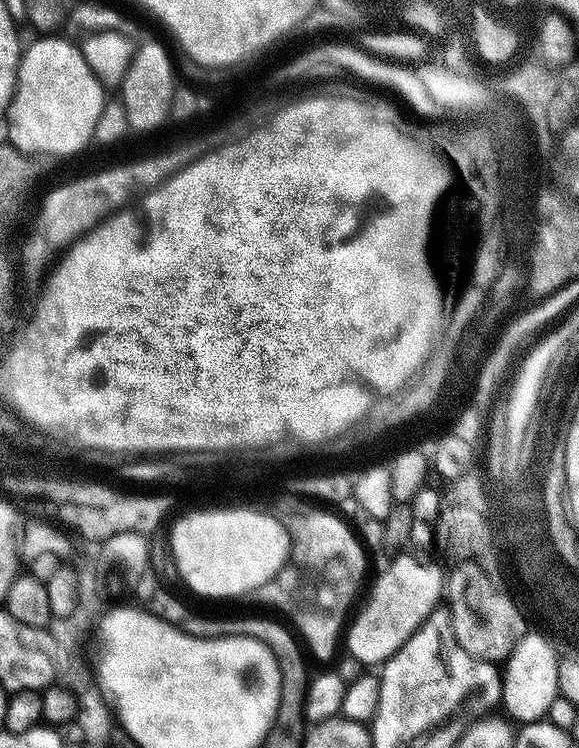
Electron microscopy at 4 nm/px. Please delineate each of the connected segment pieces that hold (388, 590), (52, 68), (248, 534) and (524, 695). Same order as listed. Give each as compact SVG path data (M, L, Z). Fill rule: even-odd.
M400 556L397 560L392 560L388 564L388 569L385 570L384 573L381 574L380 577L377 578L376 581L372 584L372 593L368 596L368 601L364 604L364 609L361 610L360 613L356 616L356 621L353 622L352 625L350 623L347 625L346 628L346 638L348 634L348 648L346 648L347 655L353 656L354 658L358 658L361 664L365 666L371 666L371 664L376 664L375 666L383 665L384 661L388 660L391 656L394 655L402 645L405 644L410 637L424 625L424 619L430 615L434 609L438 607L441 603L442 597L445 595L446 592L446 576L445 573L442 571L440 573L440 568L436 564L431 564L428 560L419 560L416 556Z
M44 34L23 49L16 88L8 103L7 143L30 156L72 156L93 143L98 114L106 103L105 85L92 72L83 52L60 34Z
M220 510L209 516L195 512L181 515L172 527L170 556L176 559L176 568L192 592L200 596L240 596L247 597L256 587L281 575L284 563L290 560L290 539L281 524L272 524L269 516L254 516L252 510Z
M525 631L512 647L512 653L502 664L502 683L498 695L504 699L504 708L513 721L529 724L544 720L550 710L550 702L558 694L558 666L556 649L541 632Z

